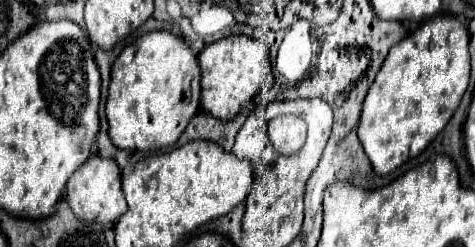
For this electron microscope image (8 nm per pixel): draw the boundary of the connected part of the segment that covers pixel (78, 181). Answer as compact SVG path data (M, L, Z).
M98 154L90 156L68 180L66 184L66 202L70 204L76 218L86 222L116 222L126 210L126 198L120 188L120 168L112 158L102 158Z

